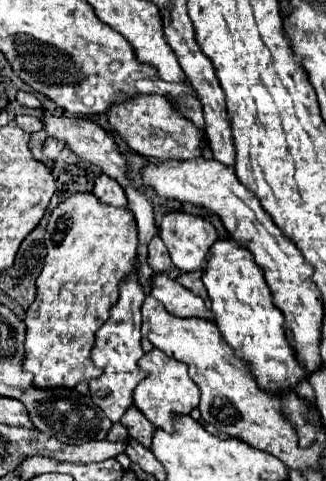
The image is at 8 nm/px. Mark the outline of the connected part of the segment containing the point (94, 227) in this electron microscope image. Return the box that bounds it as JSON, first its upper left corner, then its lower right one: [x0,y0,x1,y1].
[23,193,137,389]

